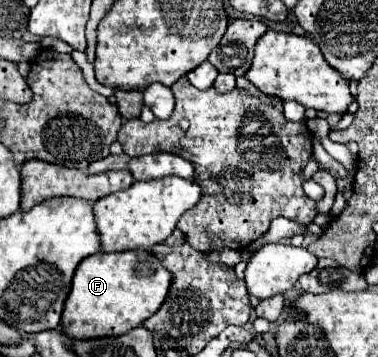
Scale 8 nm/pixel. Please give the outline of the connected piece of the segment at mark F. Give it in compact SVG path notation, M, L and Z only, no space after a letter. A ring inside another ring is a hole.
M147 250L93 254L77 266L71 292L63 308L61 328L73 340L121 336L141 326L161 308L169 286L171 274L161 260Z

